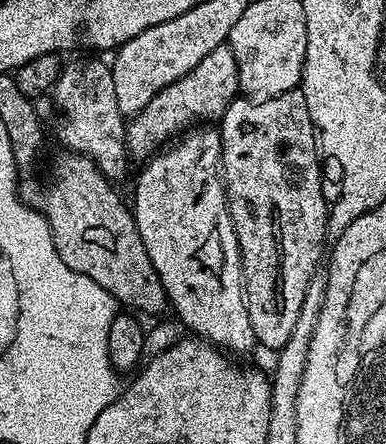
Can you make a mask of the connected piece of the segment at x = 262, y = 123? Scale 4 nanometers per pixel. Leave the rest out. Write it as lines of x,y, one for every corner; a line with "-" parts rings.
300,90
284,92
275,98
267,98
266,100
256,101
248,98
233,100
231,106
227,106
227,110
221,115
219,131
221,133
220,170
225,181
225,195
229,198
229,213
233,219
237,245
241,251
241,274
245,289
245,305
247,306
247,314
251,318
253,339
258,345
262,344
265,348
279,350
287,342
287,338
291,338
291,330
295,327
295,318
299,318
299,306
303,306
307,286
311,282
311,278
319,271
320,264
317,263
321,260
321,251
325,248
325,240
327,241
329,209
327,207
327,196
325,200
325,192
321,189
322,161
319,159
319,140
315,135
311,114
307,110
307,98
303,98

